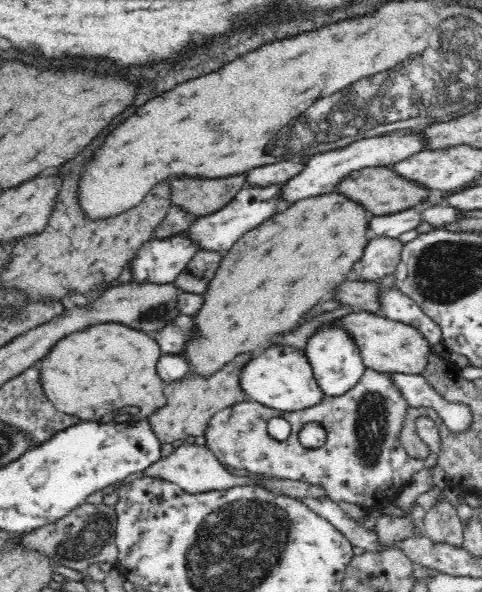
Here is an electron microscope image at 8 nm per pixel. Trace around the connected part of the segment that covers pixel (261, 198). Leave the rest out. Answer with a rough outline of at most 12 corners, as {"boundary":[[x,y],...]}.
{"boundary":[[278,184],[244,185],[180,234],[225,253],[279,206]]}

